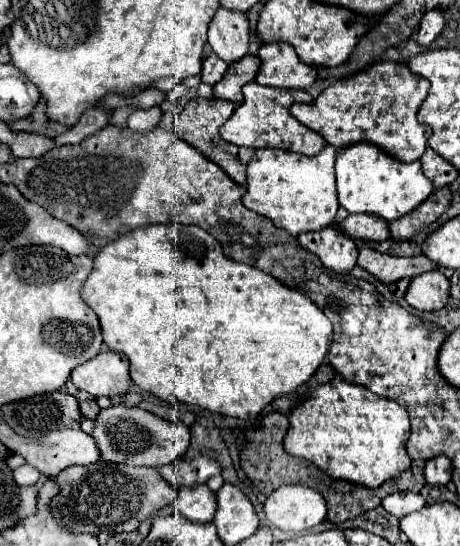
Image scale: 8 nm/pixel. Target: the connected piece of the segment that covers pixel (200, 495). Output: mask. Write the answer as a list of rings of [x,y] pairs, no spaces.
[[[206,485],[178,489],[178,511],[194,523],[210,523],[216,513],[216,495]]]

